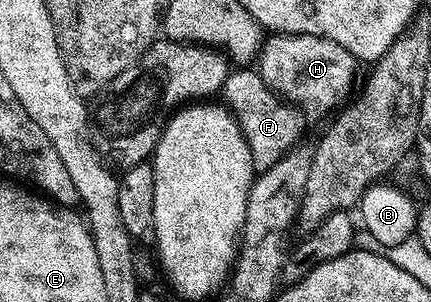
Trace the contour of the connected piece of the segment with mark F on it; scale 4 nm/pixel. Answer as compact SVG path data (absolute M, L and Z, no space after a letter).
M239 66L228 71L227 81L221 89L221 100L239 123L251 151L251 162L256 169L262 170L273 166L285 153L300 143L299 135L303 132L304 113L275 93L254 67Z

